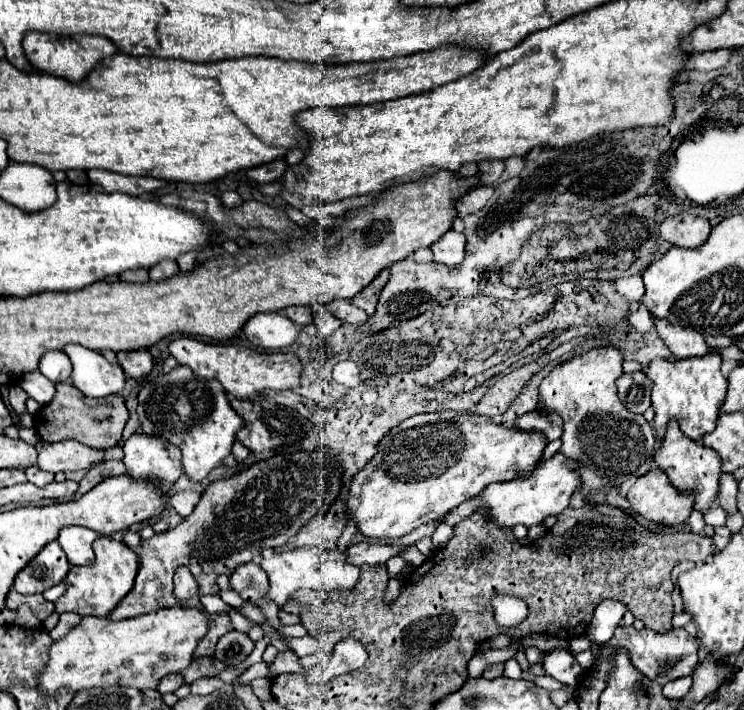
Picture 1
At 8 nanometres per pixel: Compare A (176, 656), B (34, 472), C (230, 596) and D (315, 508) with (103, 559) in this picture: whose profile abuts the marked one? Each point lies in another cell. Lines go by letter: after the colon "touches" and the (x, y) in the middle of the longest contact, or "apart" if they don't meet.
A: touches (95, 615)
B: apart
C: apart
D: touches (131, 588)

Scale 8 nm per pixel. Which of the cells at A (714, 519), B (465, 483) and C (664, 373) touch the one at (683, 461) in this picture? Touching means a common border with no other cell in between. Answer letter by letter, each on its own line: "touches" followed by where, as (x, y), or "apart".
A: touches (710, 507)
B: apart
C: touches (680, 430)

